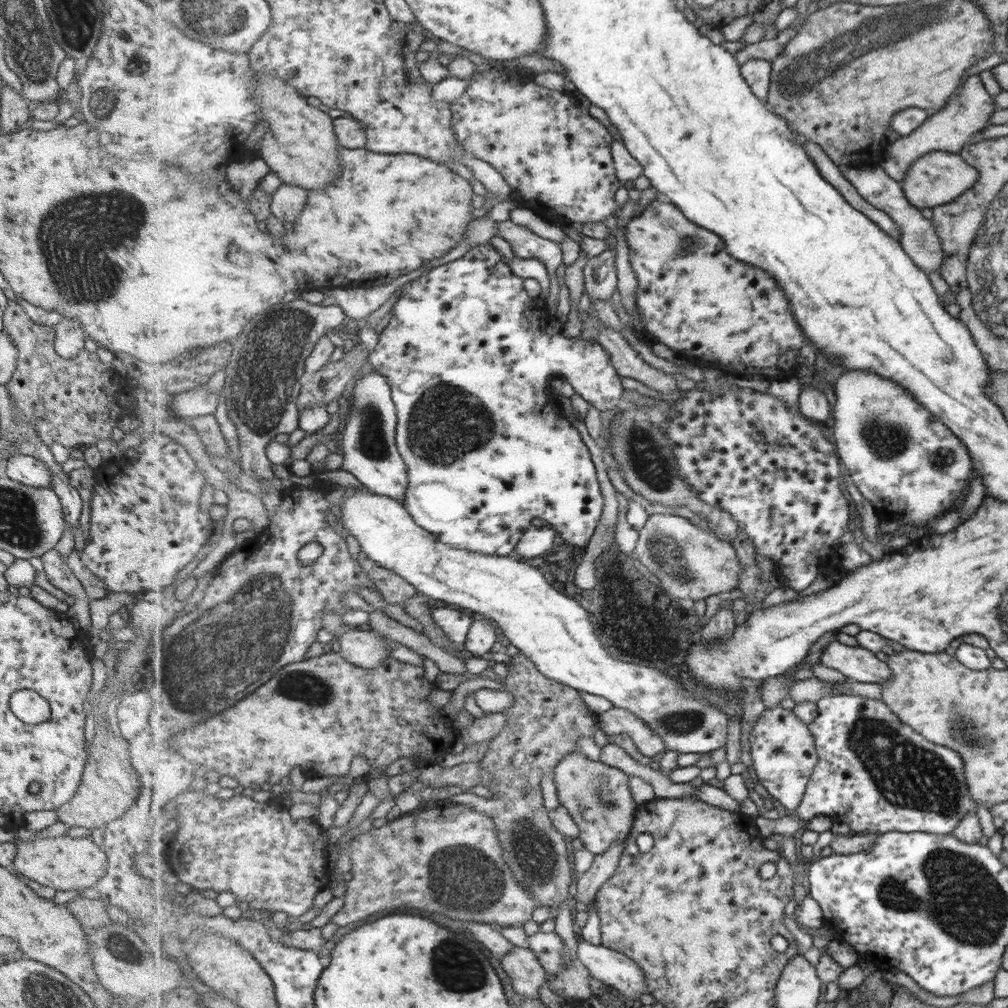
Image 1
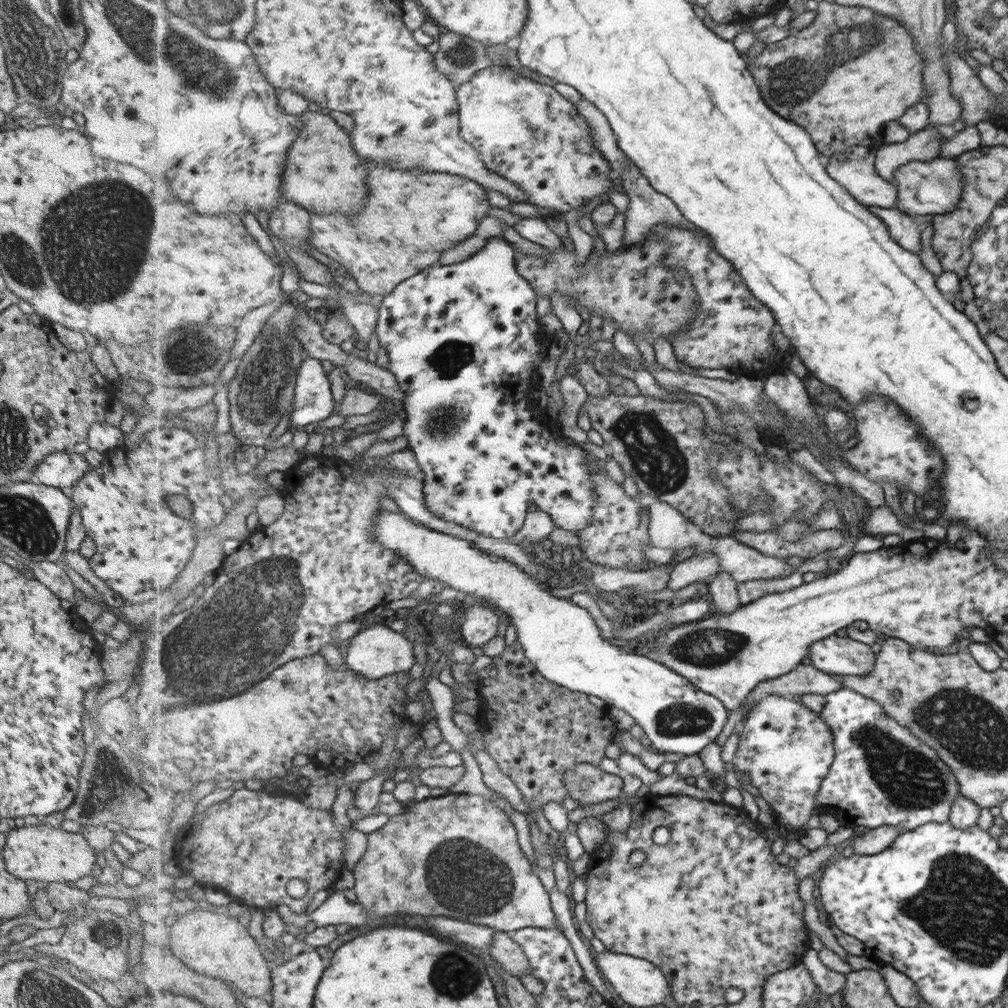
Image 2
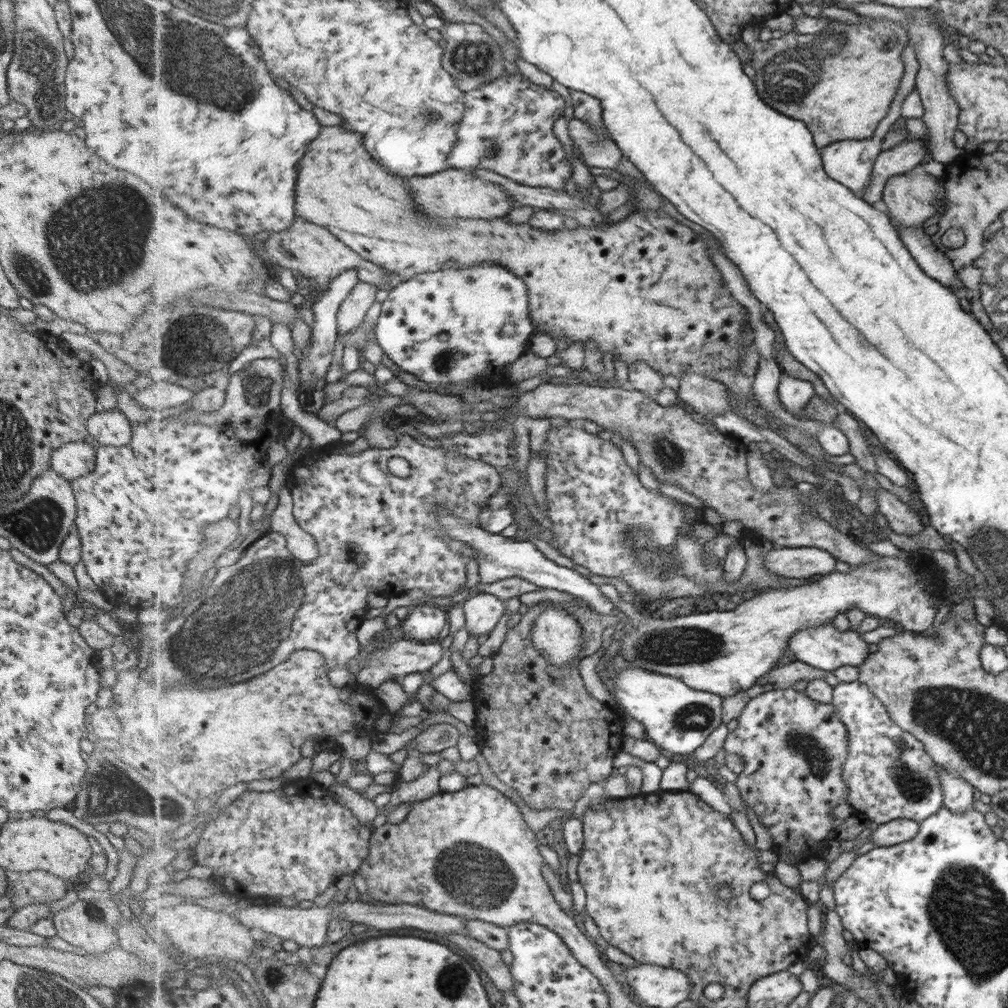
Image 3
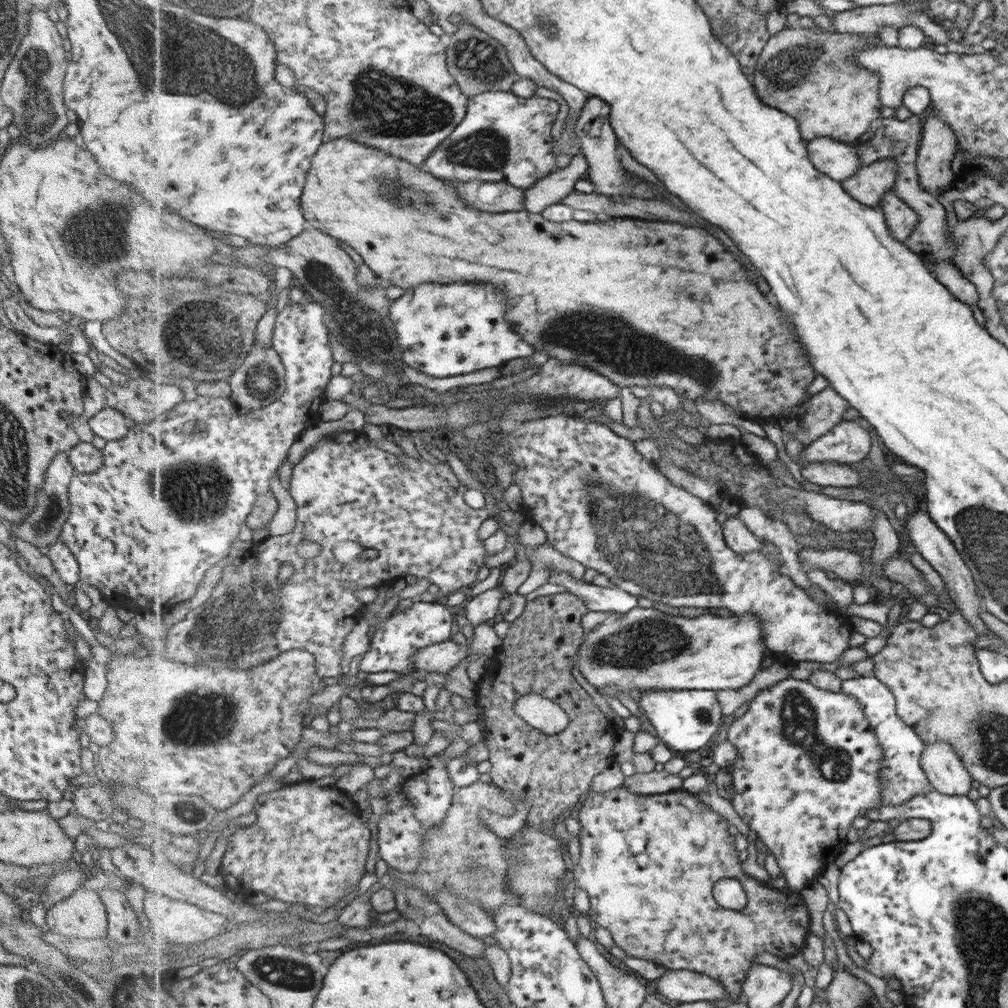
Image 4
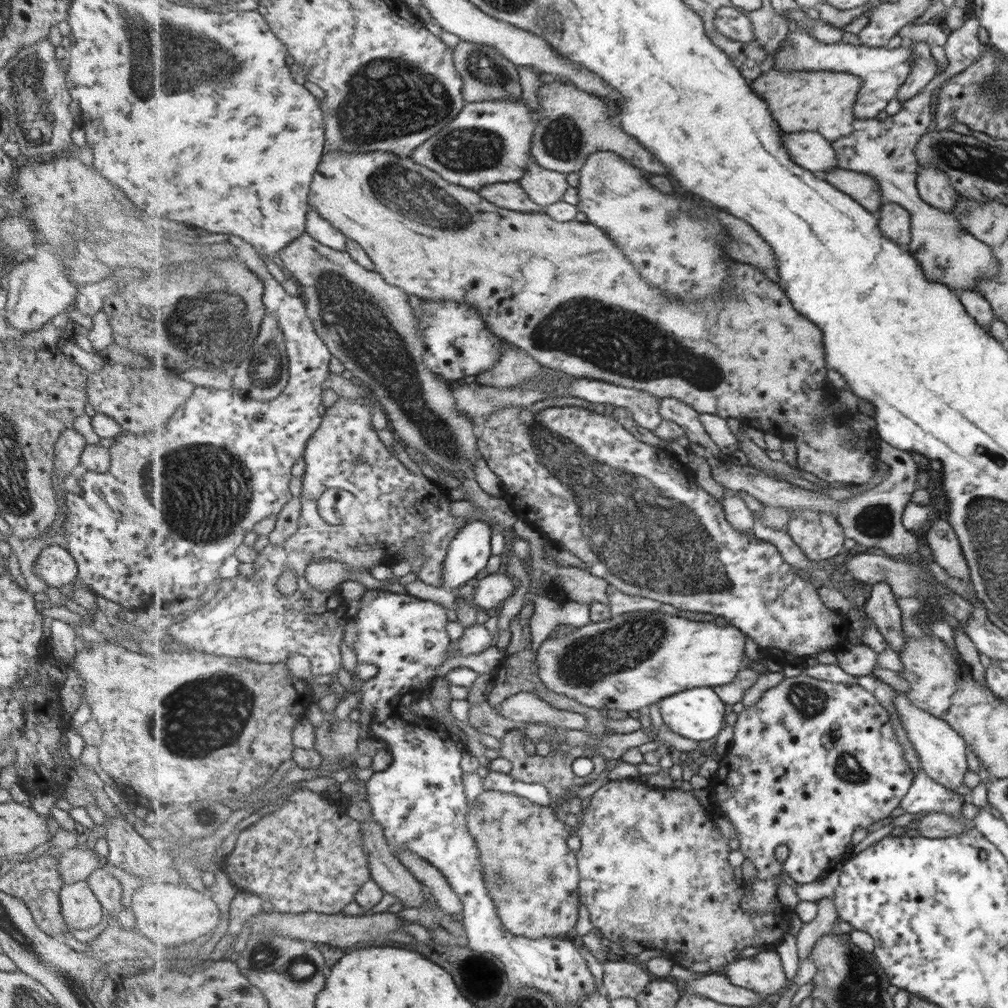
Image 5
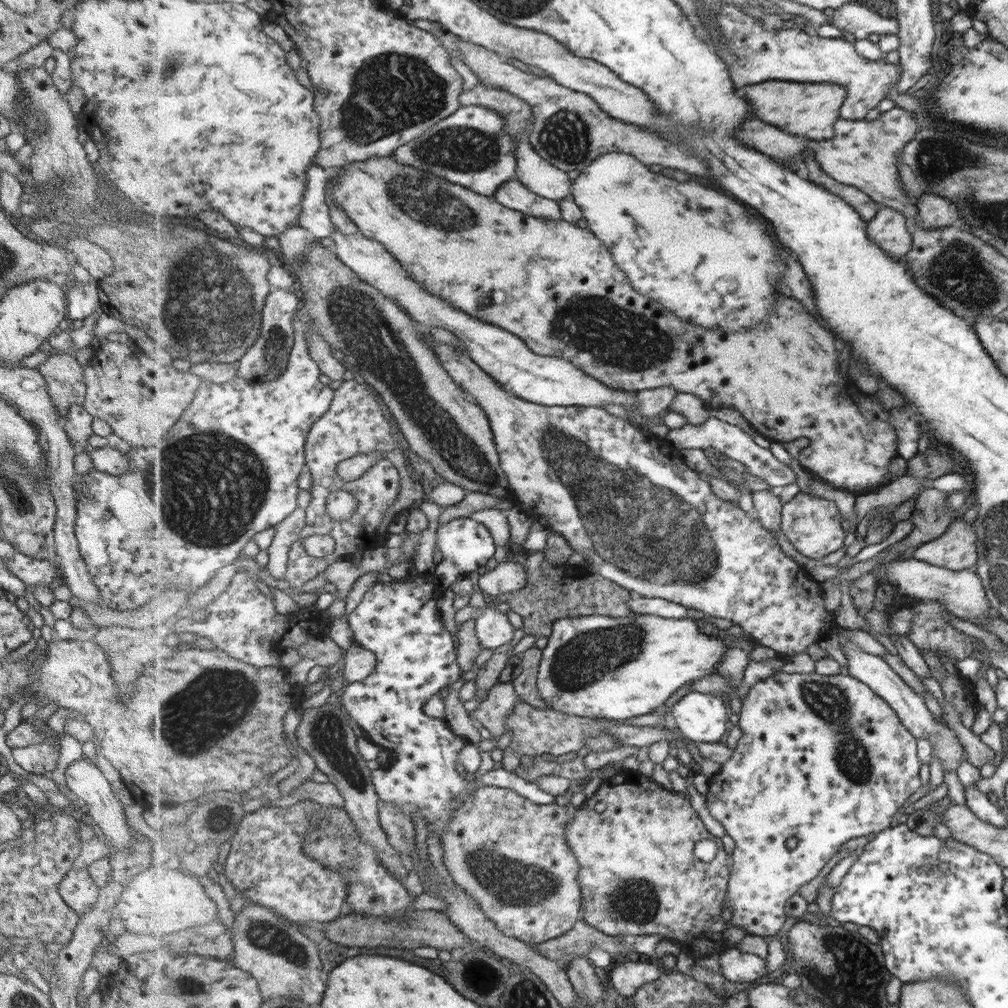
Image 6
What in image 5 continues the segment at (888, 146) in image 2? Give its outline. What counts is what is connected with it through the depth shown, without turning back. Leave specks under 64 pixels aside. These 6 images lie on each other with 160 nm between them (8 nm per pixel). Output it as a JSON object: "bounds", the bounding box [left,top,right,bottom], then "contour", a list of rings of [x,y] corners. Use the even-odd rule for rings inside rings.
{"bounds":[820,167,882,213],"contour":[[[836,167],[823,172],[820,177],[837,190],[844,191],[845,194],[856,199],[865,209],[877,213],[882,200],[878,184],[872,176]]]}

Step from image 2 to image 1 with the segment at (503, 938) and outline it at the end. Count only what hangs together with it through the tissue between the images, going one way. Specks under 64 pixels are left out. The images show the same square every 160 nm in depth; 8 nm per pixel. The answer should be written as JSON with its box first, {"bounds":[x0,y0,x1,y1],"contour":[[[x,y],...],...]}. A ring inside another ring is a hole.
{"bounds":[500,946,549,999],"contour":[[[514,946],[514,949],[500,960],[502,968],[512,979],[514,990],[523,996],[538,999],[541,986],[549,978],[547,970],[533,950]]]}

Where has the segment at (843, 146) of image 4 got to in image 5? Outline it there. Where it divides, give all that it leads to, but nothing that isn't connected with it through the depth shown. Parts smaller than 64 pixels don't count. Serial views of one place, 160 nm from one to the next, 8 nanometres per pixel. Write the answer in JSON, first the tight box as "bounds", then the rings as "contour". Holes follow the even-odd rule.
{"bounds":[782,131,837,175],"contour":[[[797,131],[795,134],[785,134],[782,139],[789,154],[802,167],[818,175],[837,167],[836,154],[831,143],[817,131]]]}

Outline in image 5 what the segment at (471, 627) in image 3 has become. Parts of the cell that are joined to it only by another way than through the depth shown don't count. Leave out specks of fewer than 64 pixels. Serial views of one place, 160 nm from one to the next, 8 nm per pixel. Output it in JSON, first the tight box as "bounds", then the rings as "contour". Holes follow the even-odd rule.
{"bounds":[470,574,515,610],"contour":[[[491,574],[478,581],[478,585],[470,598],[474,607],[498,610],[509,596],[513,596],[515,584],[511,578],[503,574]]]}

